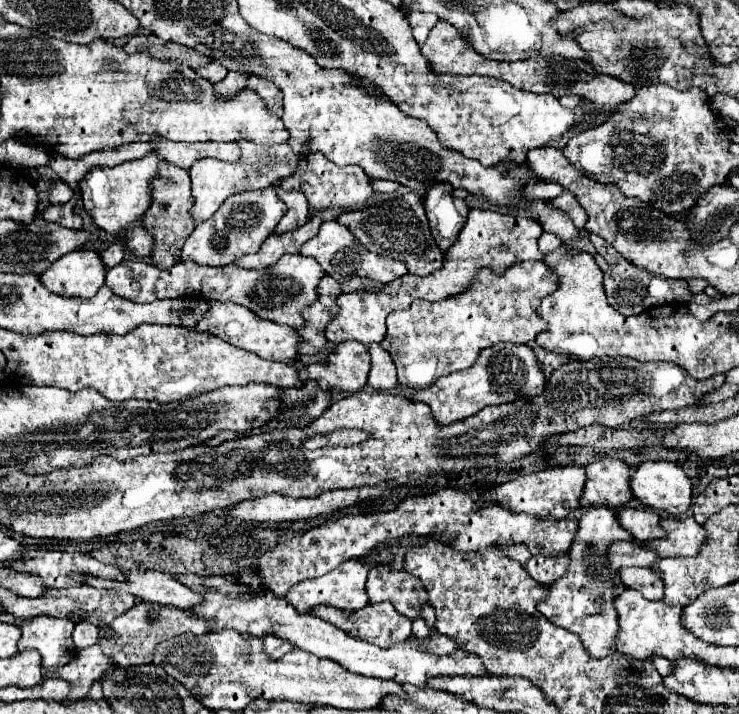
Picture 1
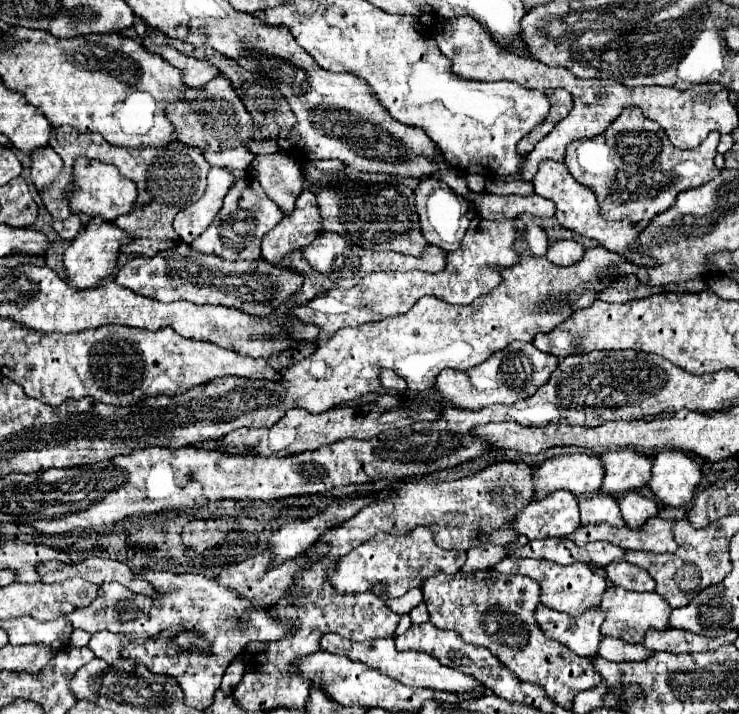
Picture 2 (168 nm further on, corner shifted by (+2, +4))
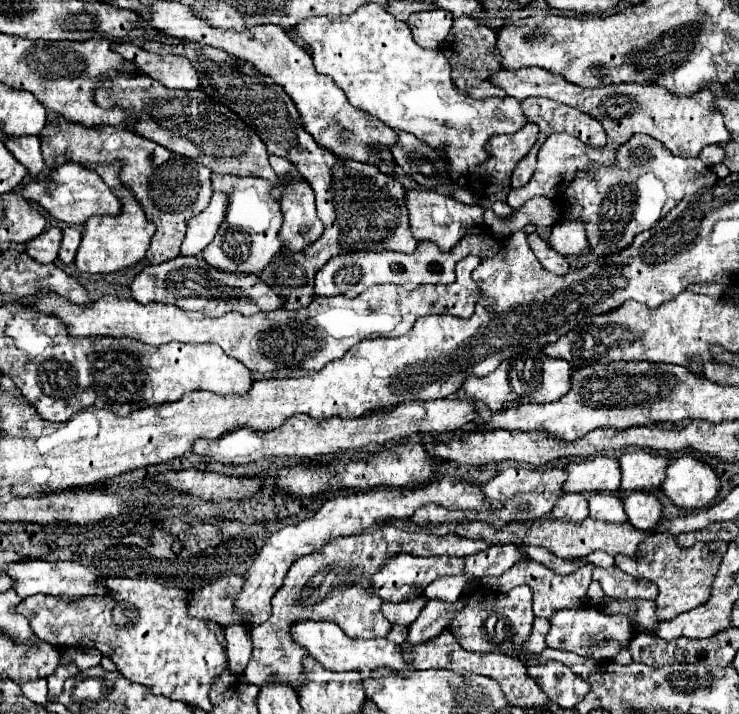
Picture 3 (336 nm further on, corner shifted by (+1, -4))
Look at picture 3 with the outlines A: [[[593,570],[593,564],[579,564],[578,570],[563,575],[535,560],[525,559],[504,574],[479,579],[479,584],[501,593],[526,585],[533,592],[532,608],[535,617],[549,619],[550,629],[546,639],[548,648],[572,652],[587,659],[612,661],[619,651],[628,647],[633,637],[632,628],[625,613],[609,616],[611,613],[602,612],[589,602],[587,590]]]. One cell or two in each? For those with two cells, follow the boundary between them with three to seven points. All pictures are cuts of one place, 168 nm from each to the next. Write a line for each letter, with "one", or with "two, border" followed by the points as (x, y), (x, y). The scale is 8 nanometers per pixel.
A: two, border (592, 606), (585, 607), (582, 610), (557, 610), (547, 618)

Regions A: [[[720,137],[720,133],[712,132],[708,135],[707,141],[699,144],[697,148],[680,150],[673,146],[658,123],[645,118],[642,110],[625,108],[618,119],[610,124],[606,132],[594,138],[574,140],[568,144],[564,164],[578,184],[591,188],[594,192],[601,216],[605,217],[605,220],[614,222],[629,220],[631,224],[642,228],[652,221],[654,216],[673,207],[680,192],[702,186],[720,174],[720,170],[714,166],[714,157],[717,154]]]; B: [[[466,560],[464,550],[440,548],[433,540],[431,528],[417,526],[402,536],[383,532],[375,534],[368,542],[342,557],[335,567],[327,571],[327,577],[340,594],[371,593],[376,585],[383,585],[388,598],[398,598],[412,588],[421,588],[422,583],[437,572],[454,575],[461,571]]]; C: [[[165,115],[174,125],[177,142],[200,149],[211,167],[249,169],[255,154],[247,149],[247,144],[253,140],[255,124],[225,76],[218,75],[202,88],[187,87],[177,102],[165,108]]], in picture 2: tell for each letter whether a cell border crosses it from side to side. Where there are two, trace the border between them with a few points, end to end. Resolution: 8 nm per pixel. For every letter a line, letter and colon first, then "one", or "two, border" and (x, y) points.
A: one
B: one
C: two, border (246, 147), (238, 146), (219, 151), (202, 151)

